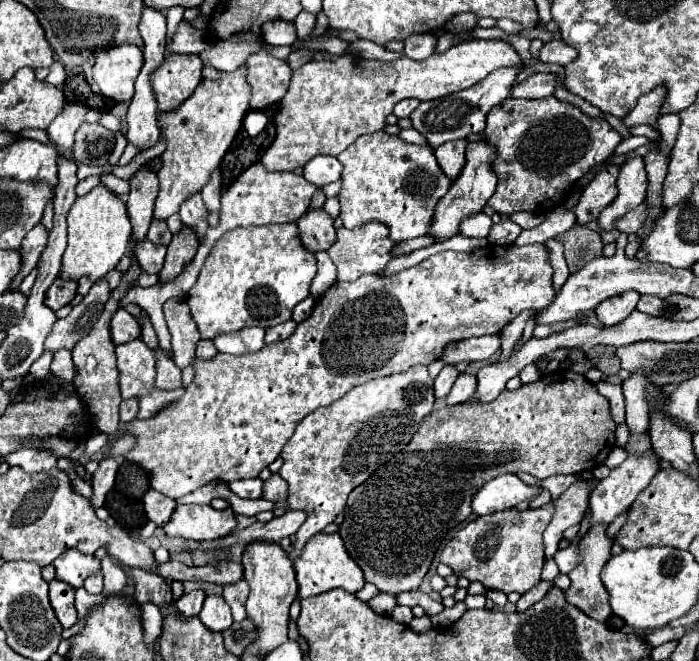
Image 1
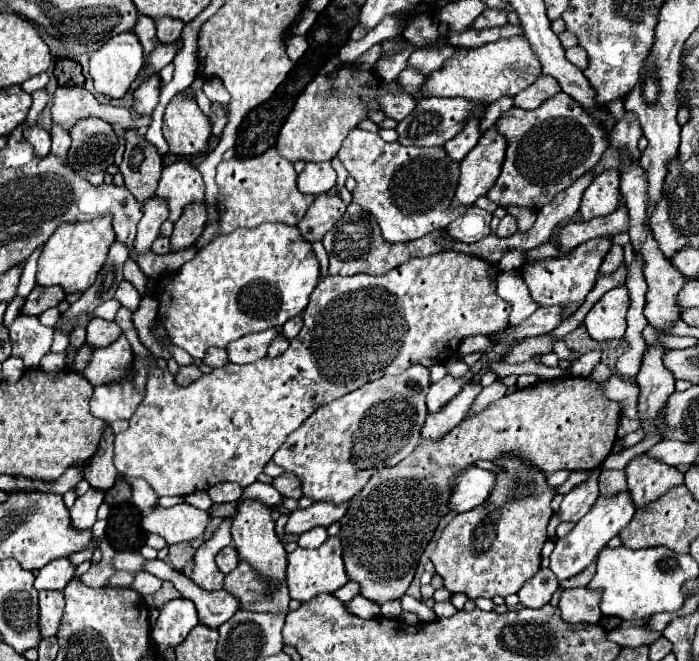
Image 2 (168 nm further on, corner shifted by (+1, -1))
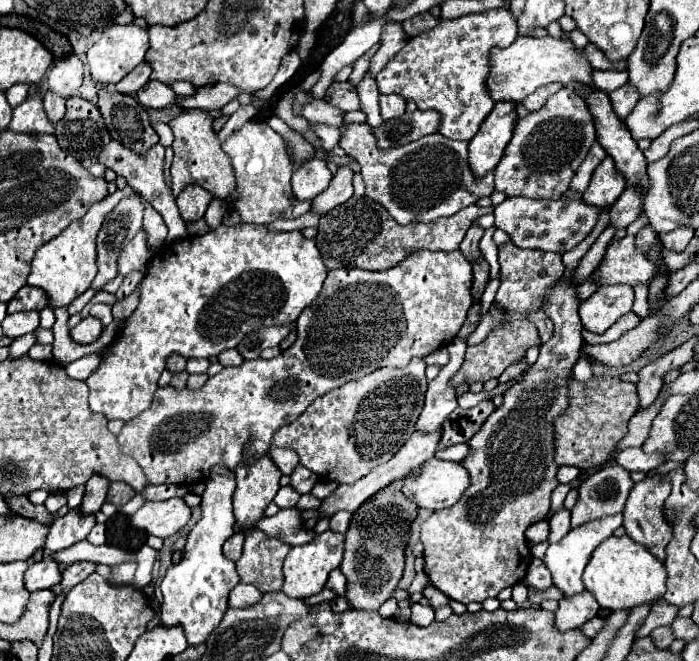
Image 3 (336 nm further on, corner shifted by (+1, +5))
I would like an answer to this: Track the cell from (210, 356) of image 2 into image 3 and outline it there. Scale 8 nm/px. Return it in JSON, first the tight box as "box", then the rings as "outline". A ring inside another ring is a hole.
{"box":[218,351,244,367],"outline":[[[224,351],[224,353],[218,357],[218,361],[220,361],[224,367],[236,367],[236,365],[240,365],[244,359],[242,359],[242,355],[240,355],[238,351]]]}

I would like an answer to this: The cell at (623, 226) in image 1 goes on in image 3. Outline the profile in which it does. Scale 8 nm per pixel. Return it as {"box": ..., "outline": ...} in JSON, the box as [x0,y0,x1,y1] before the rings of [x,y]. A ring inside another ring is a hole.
{"box":[494,197,600,253],"outline":[[[506,197],[494,207],[496,227],[506,231],[516,247],[542,249],[554,253],[566,253],[574,249],[596,225],[600,209],[584,203],[582,199],[528,199],[528,197]]]}

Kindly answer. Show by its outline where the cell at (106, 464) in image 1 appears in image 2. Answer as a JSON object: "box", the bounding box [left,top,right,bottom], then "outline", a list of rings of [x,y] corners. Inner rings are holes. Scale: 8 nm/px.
{"box":[70,489,104,529],"outline":[[[90,489],[84,495],[76,499],[76,503],[70,507],[70,517],[74,521],[74,527],[78,529],[90,529],[96,523],[96,509],[104,501],[104,491],[102,489]]]}

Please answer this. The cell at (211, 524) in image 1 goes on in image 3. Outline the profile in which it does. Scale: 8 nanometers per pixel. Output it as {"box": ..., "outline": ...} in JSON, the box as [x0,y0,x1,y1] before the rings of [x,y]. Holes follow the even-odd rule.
{"box":[130,499,190,539],"outline":[[[168,499],[168,501],[152,501],[144,503],[132,517],[130,523],[150,535],[166,539],[180,531],[190,519],[190,507],[184,499]]]}

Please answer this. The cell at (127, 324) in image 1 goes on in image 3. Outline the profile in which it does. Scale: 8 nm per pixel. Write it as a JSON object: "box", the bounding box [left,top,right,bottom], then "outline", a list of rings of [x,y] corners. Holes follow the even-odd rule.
{"box":[70,317,102,345],"outline":[[[84,317],[74,329],[70,329],[70,337],[82,345],[96,341],[100,333],[102,333],[102,323],[94,317]]]}

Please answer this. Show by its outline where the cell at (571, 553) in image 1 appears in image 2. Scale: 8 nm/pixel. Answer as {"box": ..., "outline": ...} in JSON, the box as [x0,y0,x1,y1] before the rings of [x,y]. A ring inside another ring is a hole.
{"box":[550,489,634,581],"outline":[[[628,489],[620,491],[620,493],[612,493],[608,497],[598,497],[596,503],[592,505],[590,513],[586,513],[578,523],[576,527],[562,539],[556,541],[556,547],[550,555],[550,569],[554,571],[554,575],[564,581],[568,577],[574,577],[578,575],[580,571],[584,571],[600,553],[600,549],[604,549],[604,545],[620,533],[620,529],[624,529],[632,515],[634,515],[634,501],[632,501],[632,493]]]}

